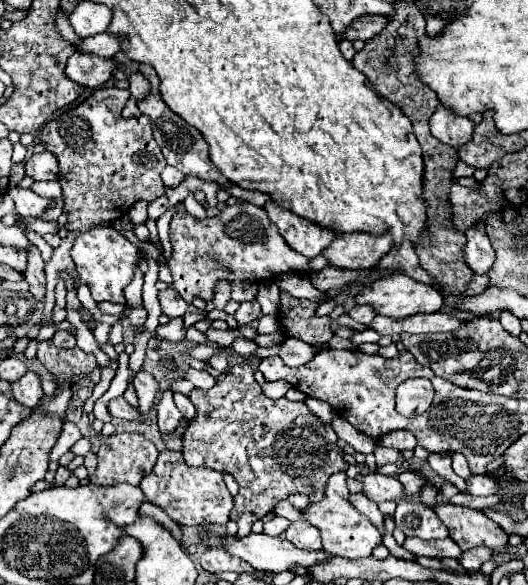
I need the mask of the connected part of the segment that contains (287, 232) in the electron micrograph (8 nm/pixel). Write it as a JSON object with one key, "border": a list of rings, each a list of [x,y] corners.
{"border":[[[271,200],[265,204],[265,212],[269,220],[279,228],[279,234],[285,238],[285,242],[309,260],[321,254],[335,238],[335,232],[299,218],[297,214],[289,214],[289,210],[271,204]]]}

